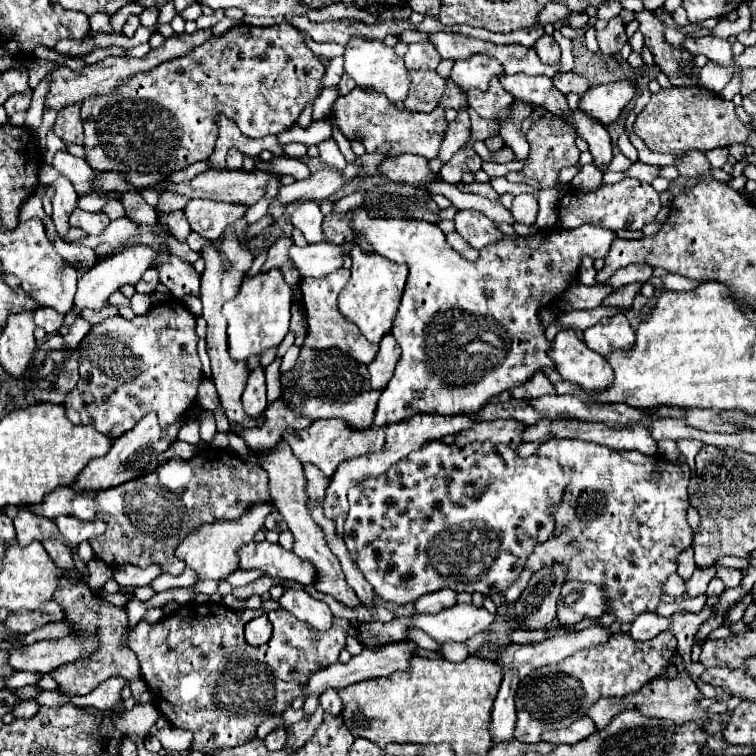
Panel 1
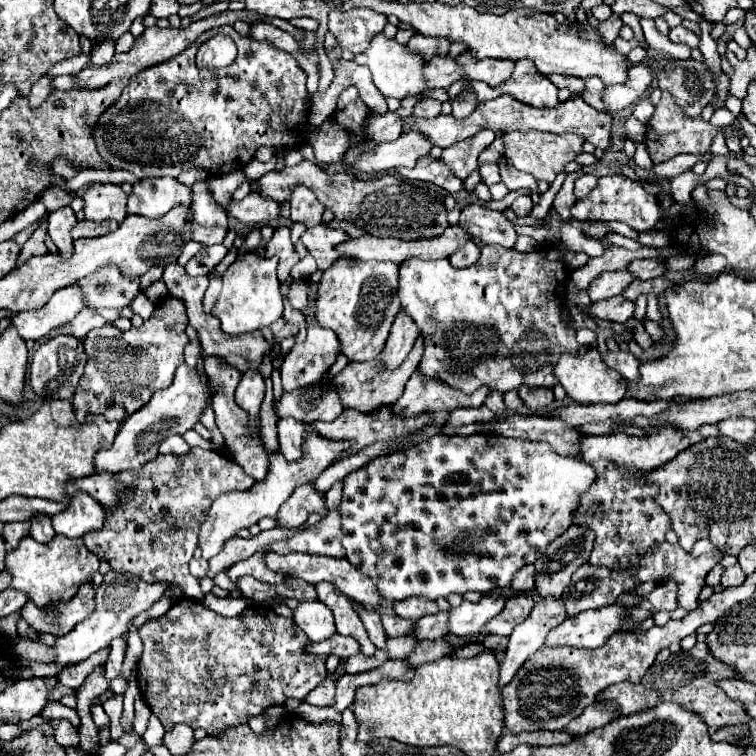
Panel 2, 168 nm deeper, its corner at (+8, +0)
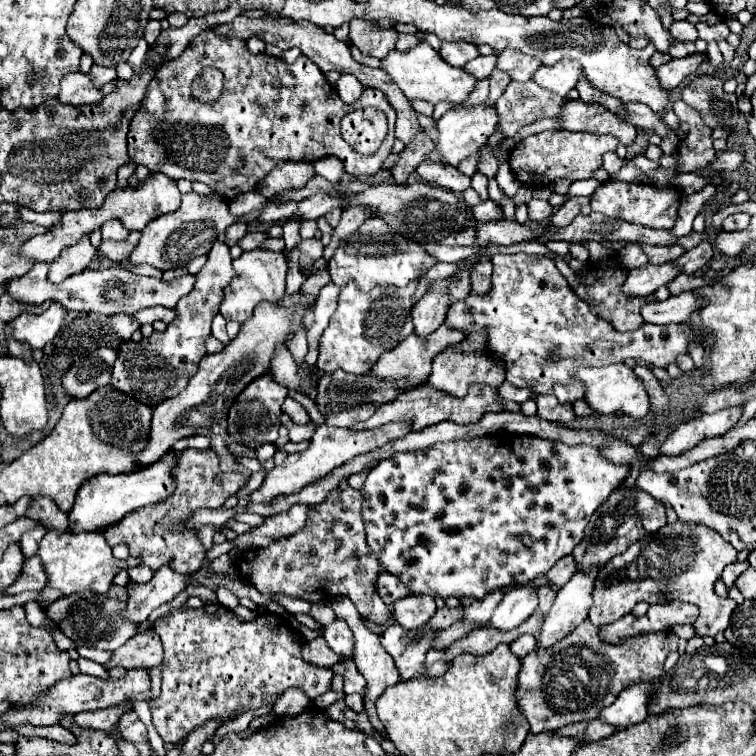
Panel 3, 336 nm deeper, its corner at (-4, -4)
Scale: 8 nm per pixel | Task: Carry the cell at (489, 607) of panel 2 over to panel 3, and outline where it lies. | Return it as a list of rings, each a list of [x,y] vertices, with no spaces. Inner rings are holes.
[[[514,586],[510,588],[498,608],[494,610],[494,616],[490,620],[492,628],[498,630],[512,630],[520,626],[526,618],[532,616],[532,612],[538,608],[538,586]]]

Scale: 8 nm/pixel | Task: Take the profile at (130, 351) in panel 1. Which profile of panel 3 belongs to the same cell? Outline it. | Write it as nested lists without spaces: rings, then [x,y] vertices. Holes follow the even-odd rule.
[[[216,242],[208,254],[208,262],[196,274],[194,290],[180,298],[176,310],[178,318],[168,324],[166,332],[154,332],[152,338],[144,338],[142,342],[124,342],[118,350],[118,360],[114,364],[114,382],[116,388],[144,400],[146,404],[160,404],[160,400],[172,398],[188,386],[188,380],[196,372],[202,356],[206,354],[204,340],[210,336],[212,318],[218,314],[218,306],[222,300],[224,286],[234,278],[230,248],[224,242]]]

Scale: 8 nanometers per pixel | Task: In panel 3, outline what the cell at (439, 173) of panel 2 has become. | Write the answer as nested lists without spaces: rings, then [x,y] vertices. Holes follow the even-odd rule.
[[[422,162],[416,168],[418,176],[432,184],[432,186],[442,186],[452,192],[464,192],[470,188],[470,176],[462,174],[458,168],[450,164],[436,164],[436,162]]]

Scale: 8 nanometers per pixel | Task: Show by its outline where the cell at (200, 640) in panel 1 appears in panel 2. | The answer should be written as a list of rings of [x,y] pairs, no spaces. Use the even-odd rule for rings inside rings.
[[[182,596],[162,618],[148,620],[138,632],[144,644],[138,662],[138,688],[166,730],[176,724],[188,724],[194,730],[204,728],[208,736],[222,736],[228,728],[248,724],[248,718],[260,716],[268,706],[284,704],[288,698],[304,700],[328,674],[326,656],[306,652],[310,640],[296,622],[274,614],[268,606],[248,606],[240,616],[226,618],[198,600]]]

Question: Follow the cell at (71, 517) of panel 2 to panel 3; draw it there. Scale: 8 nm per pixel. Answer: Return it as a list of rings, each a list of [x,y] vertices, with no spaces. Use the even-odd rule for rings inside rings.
[[[170,450],[156,464],[144,466],[144,468],[140,468],[136,472],[92,476],[90,480],[86,480],[80,486],[80,492],[76,496],[76,504],[68,512],[70,530],[72,532],[94,532],[100,526],[112,526],[112,524],[116,524],[126,514],[138,510],[142,506],[156,504],[156,502],[168,498],[176,490],[176,482],[172,478],[172,468],[174,468],[176,462],[178,462],[178,454],[174,450]]]

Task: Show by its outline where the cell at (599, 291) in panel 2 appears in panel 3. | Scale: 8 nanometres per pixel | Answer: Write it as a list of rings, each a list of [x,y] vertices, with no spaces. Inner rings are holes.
[[[672,260],[664,264],[644,264],[642,268],[636,268],[630,272],[624,292],[632,296],[648,296],[660,286],[666,286],[672,282],[678,274],[682,274],[682,268],[676,266]]]

